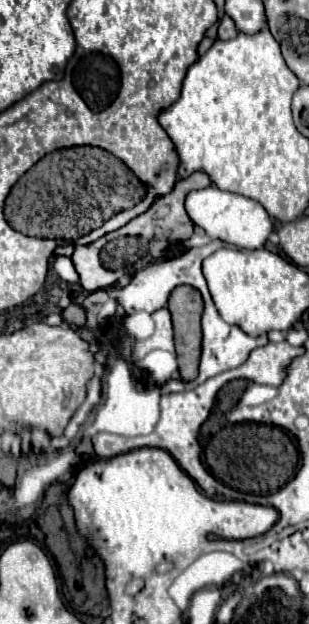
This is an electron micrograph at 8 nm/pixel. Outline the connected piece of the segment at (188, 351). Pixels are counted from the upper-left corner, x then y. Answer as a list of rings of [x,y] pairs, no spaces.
[[[179,285],[171,291],[167,309],[175,329],[179,375],[183,381],[193,381],[197,377],[201,355],[201,293],[191,285]]]

